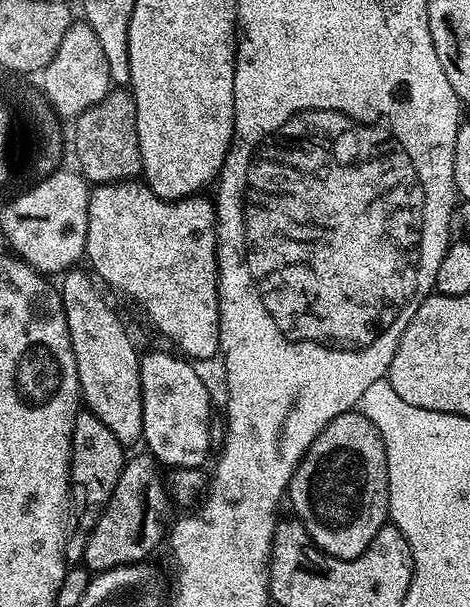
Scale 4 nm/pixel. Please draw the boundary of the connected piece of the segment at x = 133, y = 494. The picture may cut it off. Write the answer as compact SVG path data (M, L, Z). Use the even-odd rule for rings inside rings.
M150 454L135 455L126 460L123 464L123 472L117 481L117 489L113 489L113 493L107 502L103 504L98 512L99 520L95 523L95 528L91 531L91 536L87 539L87 544L83 547L82 566L86 567L92 573L108 571L114 567L124 567L127 563L141 563L148 558L147 554L158 545L164 542L165 532L169 527L169 520L172 518L171 510L173 504L171 496L167 490L164 472L161 470L160 464L151 458Z

